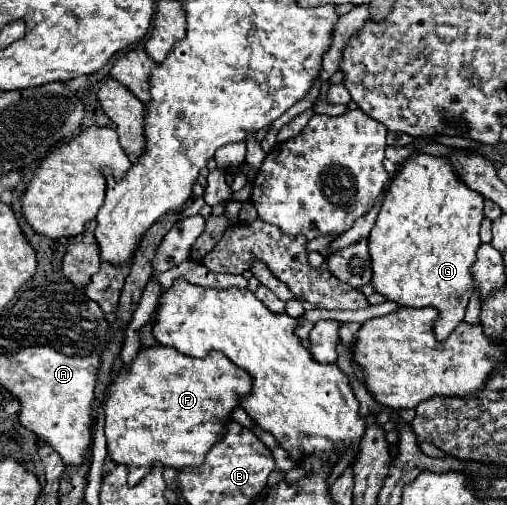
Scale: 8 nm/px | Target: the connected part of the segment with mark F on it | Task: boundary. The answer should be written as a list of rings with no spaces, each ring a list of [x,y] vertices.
[[[155,345],[149,349],[141,349],[137,359],[131,365],[123,365],[113,379],[113,385],[107,391],[105,401],[105,437],[107,437],[107,453],[115,463],[127,467],[127,483],[129,487],[137,485],[151,461],[157,461],[165,467],[183,469],[189,465],[201,465],[207,451],[223,437],[225,423],[231,417],[231,409],[239,405],[239,399],[251,391],[251,377],[231,363],[219,351],[209,353],[205,359],[195,359],[181,355],[173,347]]]

